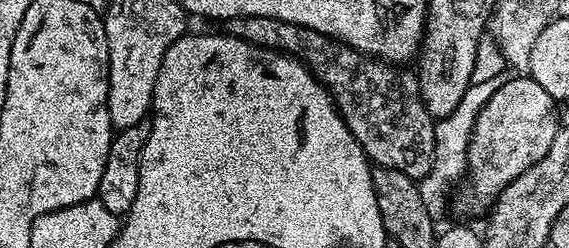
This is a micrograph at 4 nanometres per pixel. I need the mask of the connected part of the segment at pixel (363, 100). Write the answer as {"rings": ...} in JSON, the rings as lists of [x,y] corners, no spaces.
{"rings":[[[234,18],[230,22],[230,30],[237,38],[246,38],[250,42],[275,48],[299,58],[332,95],[332,101],[336,103],[336,108],[346,128],[350,128],[350,132],[364,149],[364,155],[367,156],[369,163],[396,168],[398,172],[406,172],[406,176],[417,180],[428,175],[436,147],[434,140],[436,122],[420,100],[420,84],[415,77],[407,78],[400,71],[403,69],[395,65],[385,64],[379,58],[359,54],[357,50],[350,48],[344,42],[335,42],[322,32],[314,32],[298,24],[290,24],[273,18]]]}

